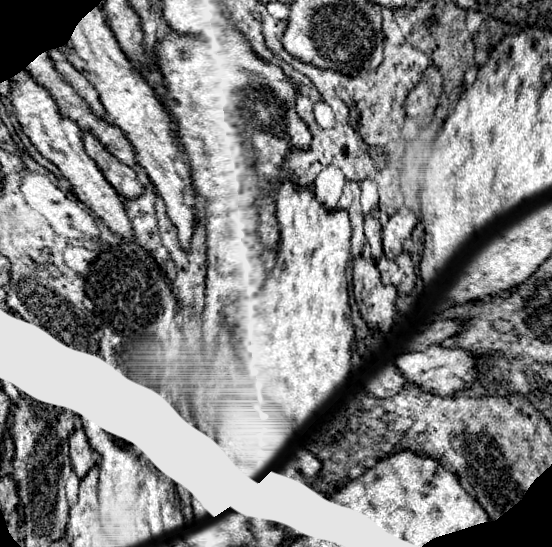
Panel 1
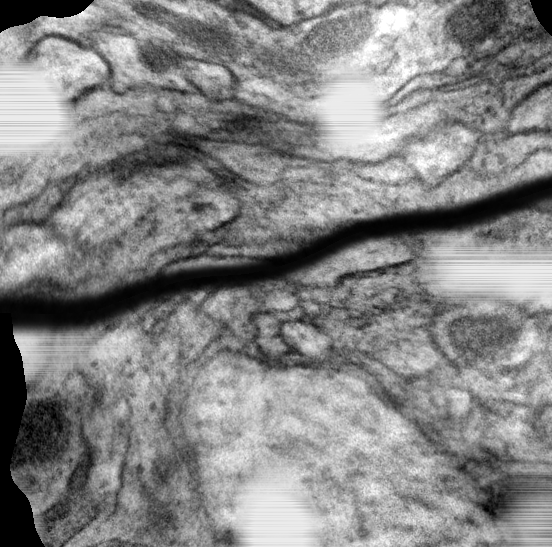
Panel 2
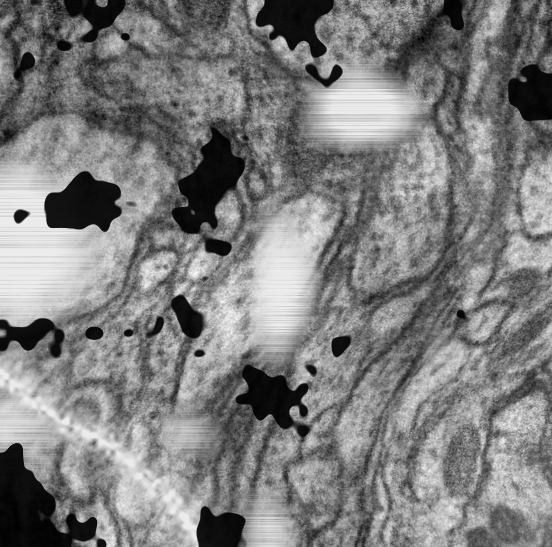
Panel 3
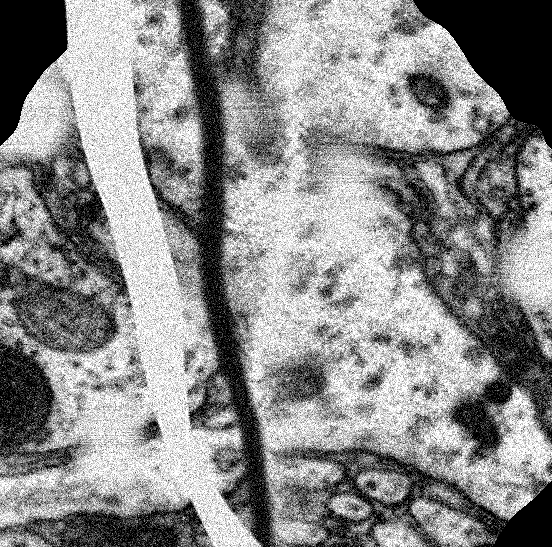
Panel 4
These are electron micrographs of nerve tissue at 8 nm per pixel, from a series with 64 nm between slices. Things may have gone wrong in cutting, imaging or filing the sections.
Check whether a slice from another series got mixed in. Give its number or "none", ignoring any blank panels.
4

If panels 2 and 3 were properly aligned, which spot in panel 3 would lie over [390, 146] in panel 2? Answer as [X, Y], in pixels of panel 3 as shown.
[339, 452]

